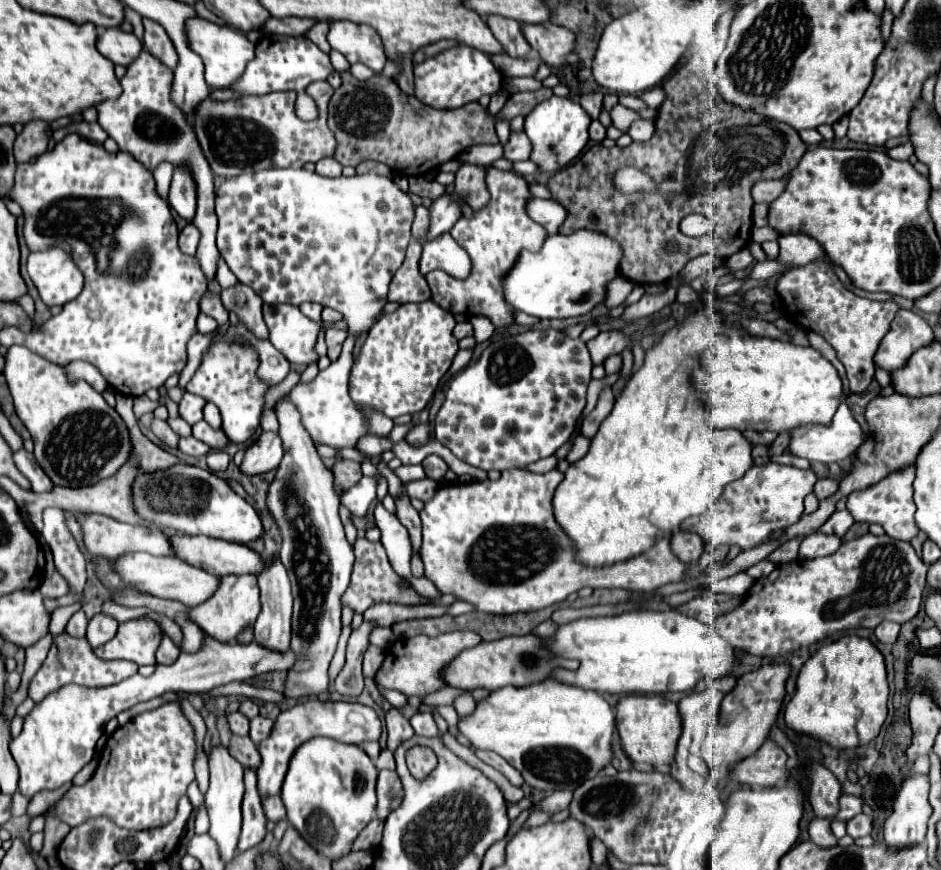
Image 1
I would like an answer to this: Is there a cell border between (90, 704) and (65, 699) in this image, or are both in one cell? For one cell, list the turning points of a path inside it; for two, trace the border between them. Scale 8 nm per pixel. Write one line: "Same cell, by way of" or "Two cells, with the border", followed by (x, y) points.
Same cell, by way of (77, 706)

